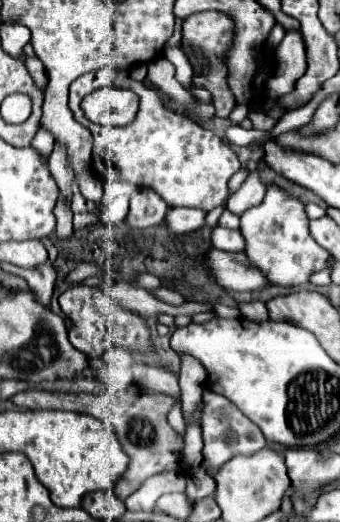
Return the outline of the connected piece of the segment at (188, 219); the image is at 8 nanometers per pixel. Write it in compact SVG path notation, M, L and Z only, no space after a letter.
M168 209L168 217L164 217L164 223L168 225L170 233L192 233L198 231L204 225L206 211L202 209Z

